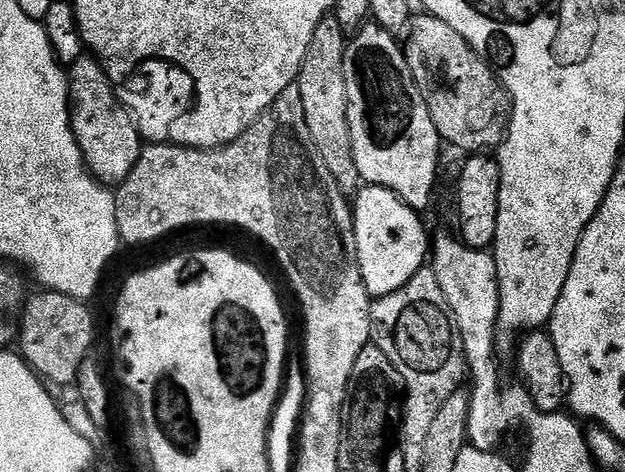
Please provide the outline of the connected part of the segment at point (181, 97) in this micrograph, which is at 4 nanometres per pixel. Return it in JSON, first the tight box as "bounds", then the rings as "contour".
{"bounds":[116,54,200,144],"contour":[[[153,54],[141,58],[128,73],[124,73],[116,87],[120,101],[134,118],[141,138],[151,144],[174,144],[177,130],[190,123],[196,108],[199,108],[200,91],[196,77],[187,66],[170,57]]]}

